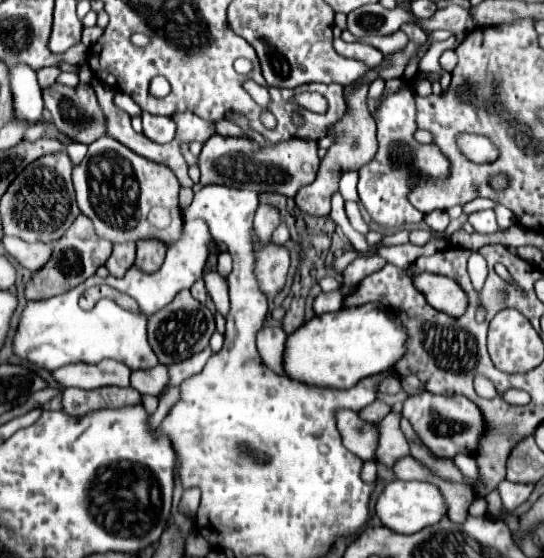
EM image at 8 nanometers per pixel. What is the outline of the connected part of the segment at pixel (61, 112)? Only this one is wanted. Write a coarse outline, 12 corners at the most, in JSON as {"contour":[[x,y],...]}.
{"contour":[[53,84],[45,108],[61,142],[91,144],[107,120],[93,88]]}

